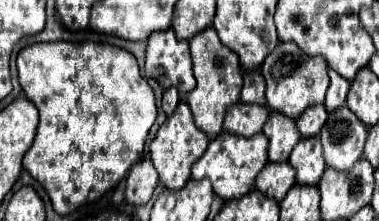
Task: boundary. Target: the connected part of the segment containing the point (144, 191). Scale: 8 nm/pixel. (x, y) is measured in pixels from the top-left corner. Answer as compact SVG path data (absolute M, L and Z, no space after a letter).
M143 159L139 163L135 163L127 175L127 187L125 187L125 201L129 205L145 205L155 187L157 187L157 171L153 167L153 163L149 159Z

